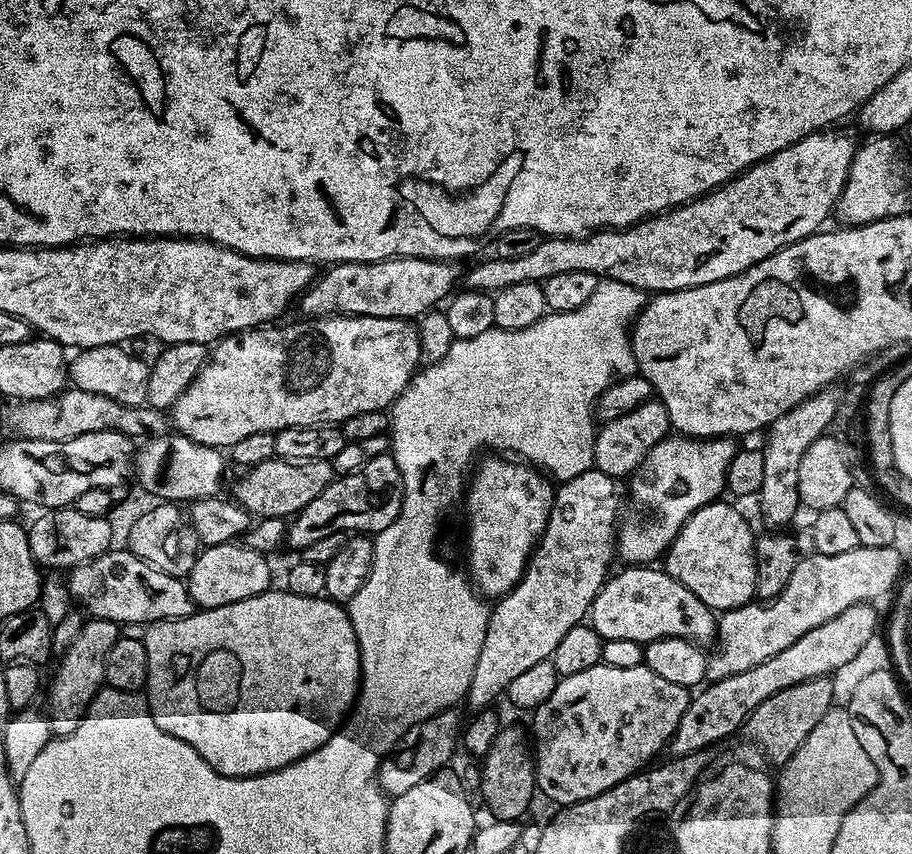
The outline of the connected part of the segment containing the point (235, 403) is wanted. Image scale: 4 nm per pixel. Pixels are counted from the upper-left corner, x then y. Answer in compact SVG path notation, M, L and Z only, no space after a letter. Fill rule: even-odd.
M317 316L296 318L293 324L279 324L233 332L211 349L204 369L170 409L171 423L179 435L202 446L231 450L242 438L263 432L277 433L294 426L315 424L340 426L354 414L391 409L421 367L416 326L408 320Z

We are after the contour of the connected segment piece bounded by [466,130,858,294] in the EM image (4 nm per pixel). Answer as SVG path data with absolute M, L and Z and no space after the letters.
M840 130L812 132L786 150L778 150L778 154L750 165L745 172L728 180L722 187L707 192L705 196L688 204L679 204L668 212L659 212L630 228L589 232L587 236L575 238L549 236L541 239L540 244L530 250L530 254L518 254L518 258L498 258L493 255L489 260L474 265L469 272L467 269L467 287L474 292L495 294L506 290L506 286L518 286L518 282L540 284L546 278L554 278L554 274L563 274L566 270L586 270L597 278L617 280L626 286L641 288L646 294L659 294L706 286L710 282L742 274L778 250L821 231L827 225L824 223L828 215L836 212L836 203L846 186L848 171L858 147L857 141L852 141L844 132L836 131Z

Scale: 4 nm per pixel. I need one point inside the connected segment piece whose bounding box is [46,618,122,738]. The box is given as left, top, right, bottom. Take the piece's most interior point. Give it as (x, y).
(81, 675)

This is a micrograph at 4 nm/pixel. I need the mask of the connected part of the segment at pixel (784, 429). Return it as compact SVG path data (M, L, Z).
M829 386L823 392L815 392L798 406L786 410L782 418L775 420L766 429L768 441L762 444L766 463L762 466L762 486L758 493L758 501L760 500L760 516L768 523L769 529L787 529L787 524L795 518L796 511L801 511L798 470L802 467L802 458L806 450L810 450L811 444L832 427L832 419L841 398L841 393L835 392L836 390L835 387Z

